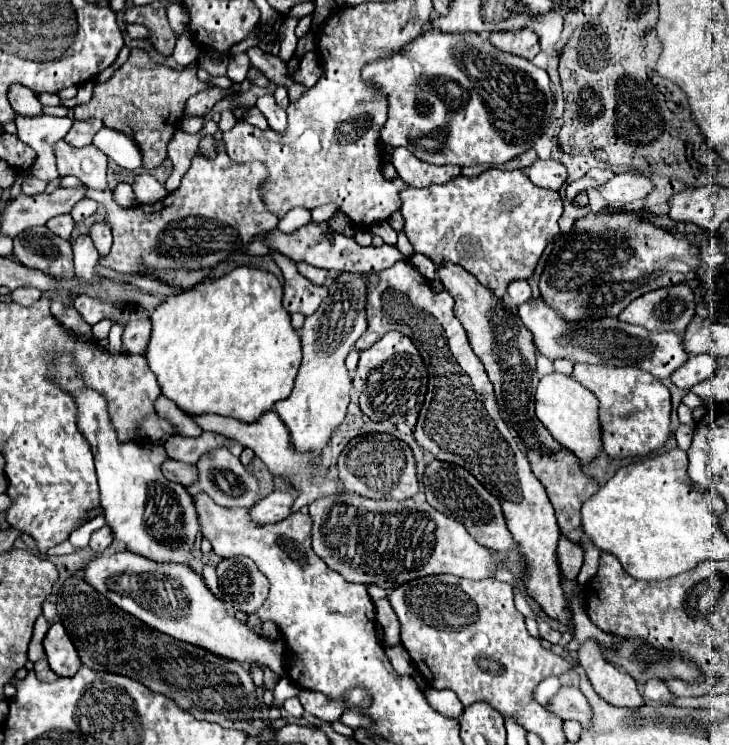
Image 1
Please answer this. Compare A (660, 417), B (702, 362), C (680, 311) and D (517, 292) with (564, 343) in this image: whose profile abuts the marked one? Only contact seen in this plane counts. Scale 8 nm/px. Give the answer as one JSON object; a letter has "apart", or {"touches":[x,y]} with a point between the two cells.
{"A":{"touches":[621,366]},"B":{"touches":[680,366]},"C":{"touches":[648,330]},"D":{"touches":[523,303]}}

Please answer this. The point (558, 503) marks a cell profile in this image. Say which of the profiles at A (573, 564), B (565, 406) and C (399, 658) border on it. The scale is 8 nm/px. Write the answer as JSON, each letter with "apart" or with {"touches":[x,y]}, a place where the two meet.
{"A":{"touches":[570,538]},"B":{"touches":[573,454]},"C":"apart"}

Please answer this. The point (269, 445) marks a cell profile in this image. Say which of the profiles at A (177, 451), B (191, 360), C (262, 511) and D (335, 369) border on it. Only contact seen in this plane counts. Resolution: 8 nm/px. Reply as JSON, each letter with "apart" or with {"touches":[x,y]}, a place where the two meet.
{"A":{"touches":[218,433]},"B":{"touches":[234,418]},"C":{"touches":[294,498]},"D":{"touches":[290,435]}}

